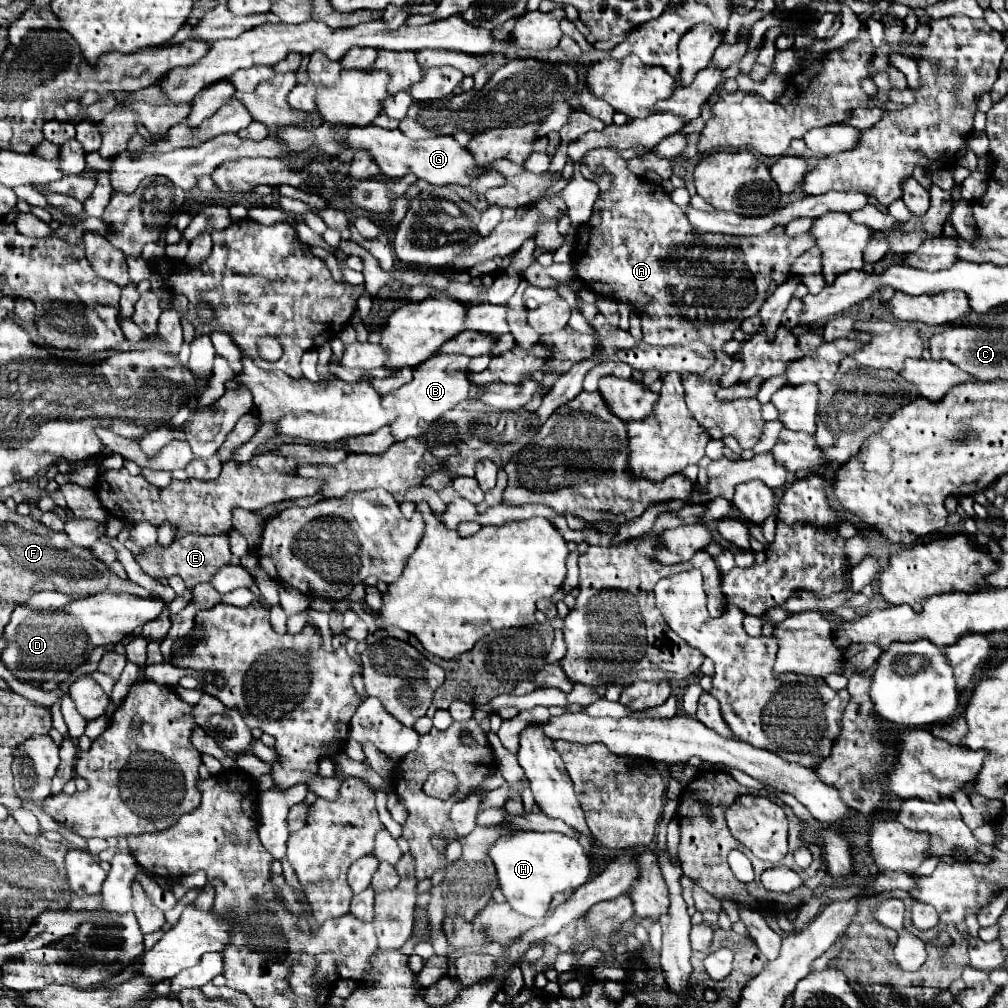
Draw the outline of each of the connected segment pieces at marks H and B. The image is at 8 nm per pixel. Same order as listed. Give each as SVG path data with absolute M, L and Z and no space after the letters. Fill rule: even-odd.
M518 831L512 835L502 835L488 849L488 855L496 867L500 889L514 907L528 907L528 911L538 911L542 915L530 915L542 919L550 907L556 893L574 891L594 875L594 861L584 855L578 839L566 837L562 833L534 833Z
M436 353L428 361L420 363L414 369L414 379L410 383L406 383L398 391L392 391L392 393L382 397L382 407L394 409L398 413L396 421L390 423L394 441L412 439L412 437L422 435L424 427L420 427L420 423L432 425L448 409L454 409L460 401L468 399L468 389L470 389L470 381L466 377L468 363L470 363L470 357L466 357L466 355L440 355L440 353Z

